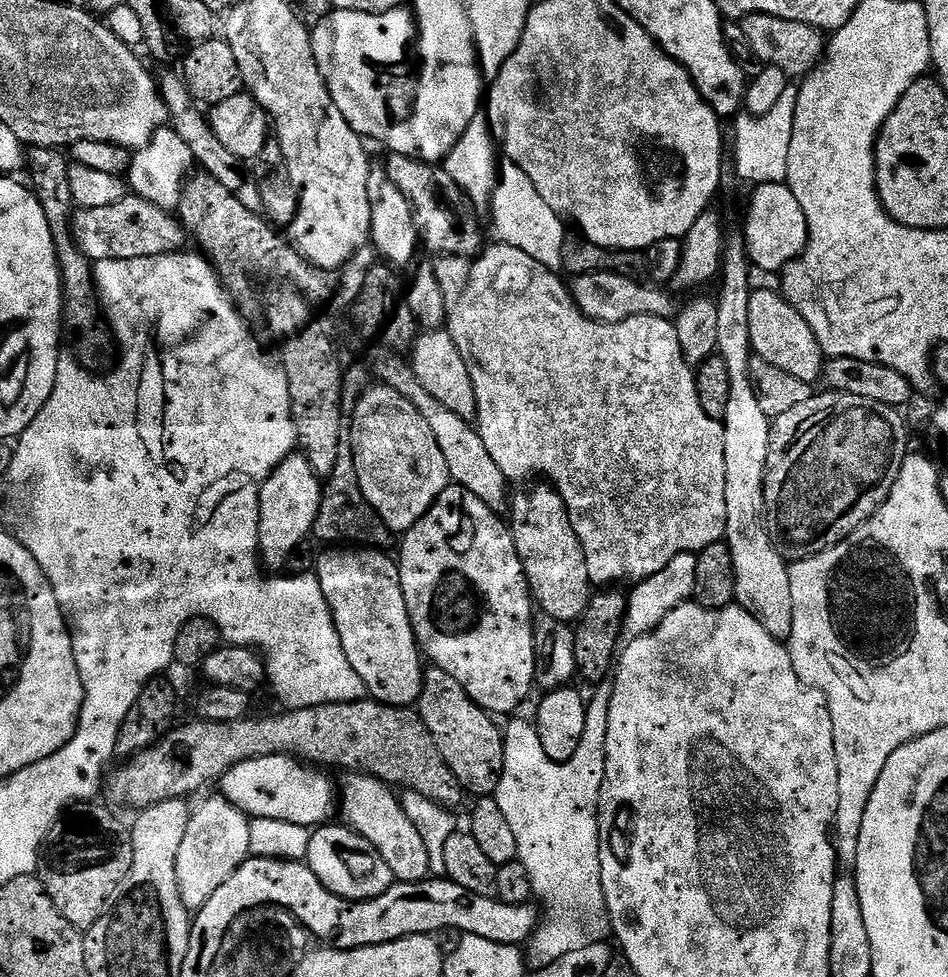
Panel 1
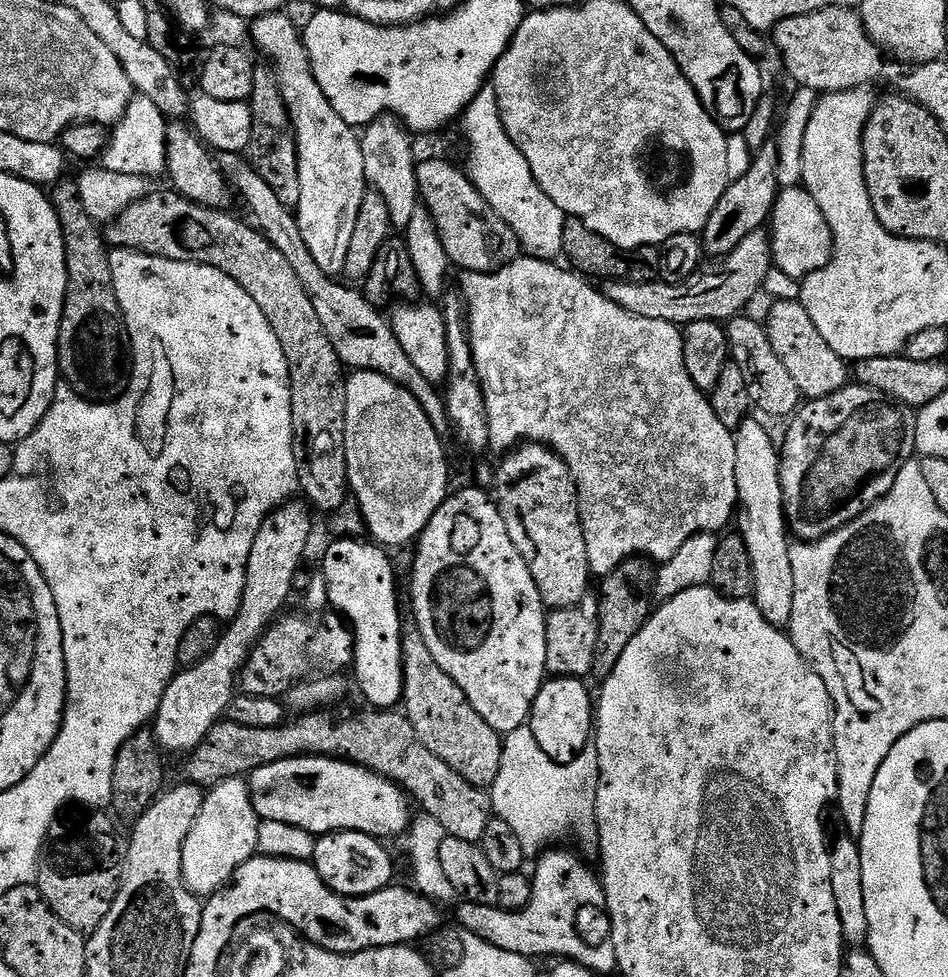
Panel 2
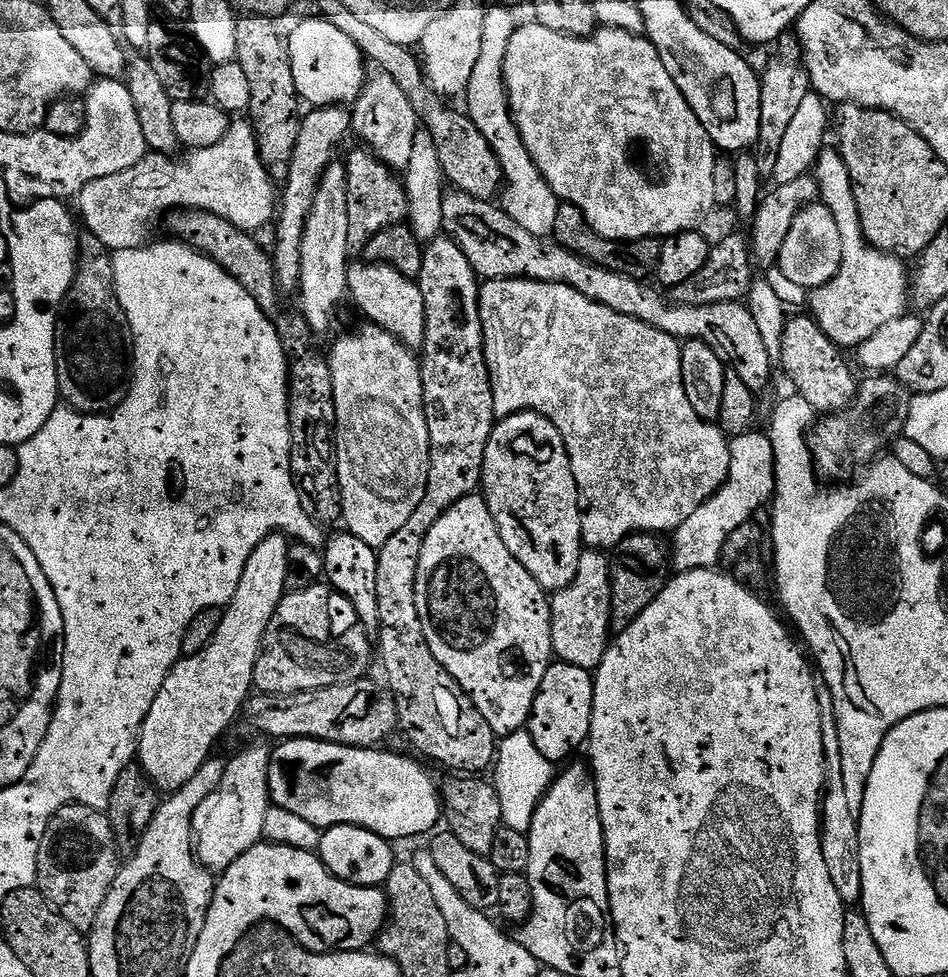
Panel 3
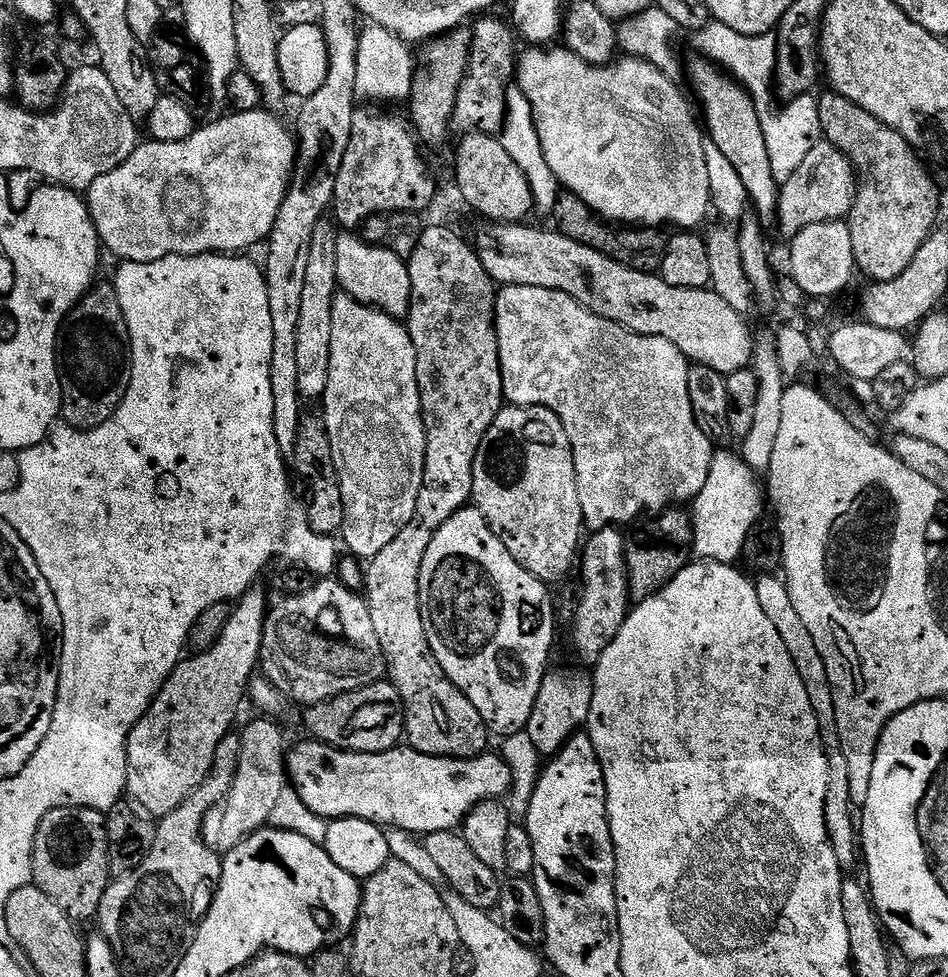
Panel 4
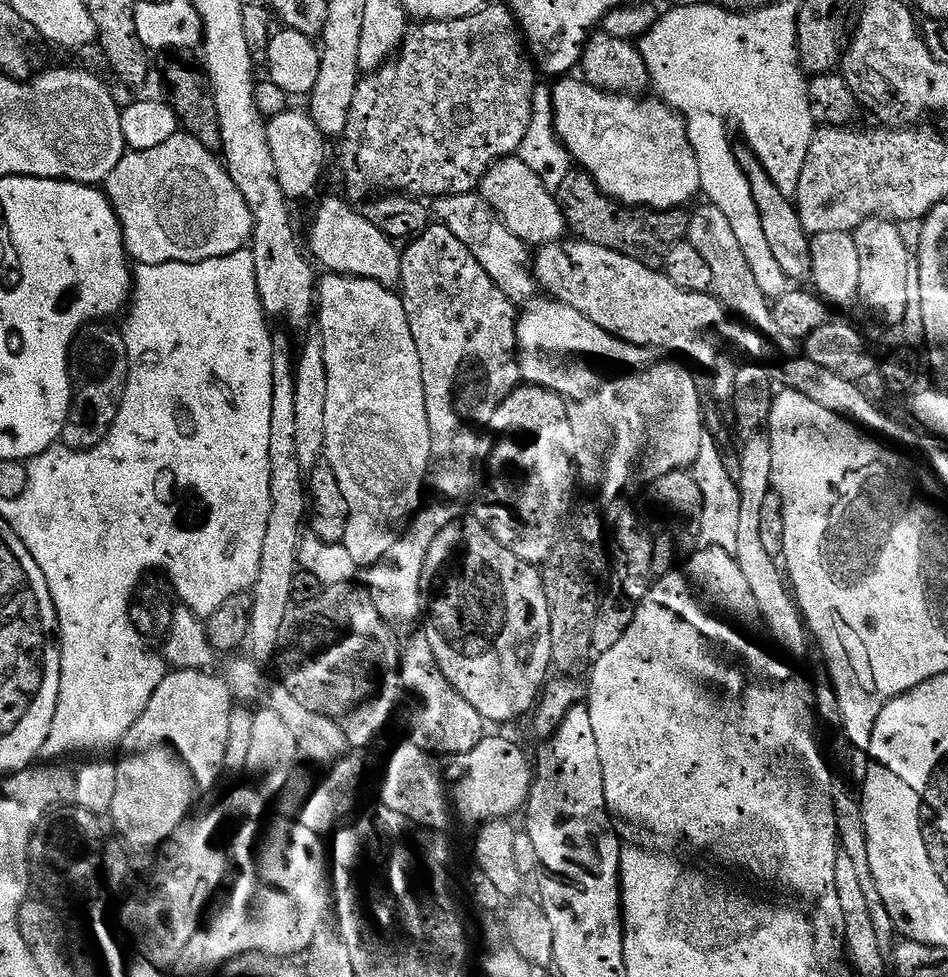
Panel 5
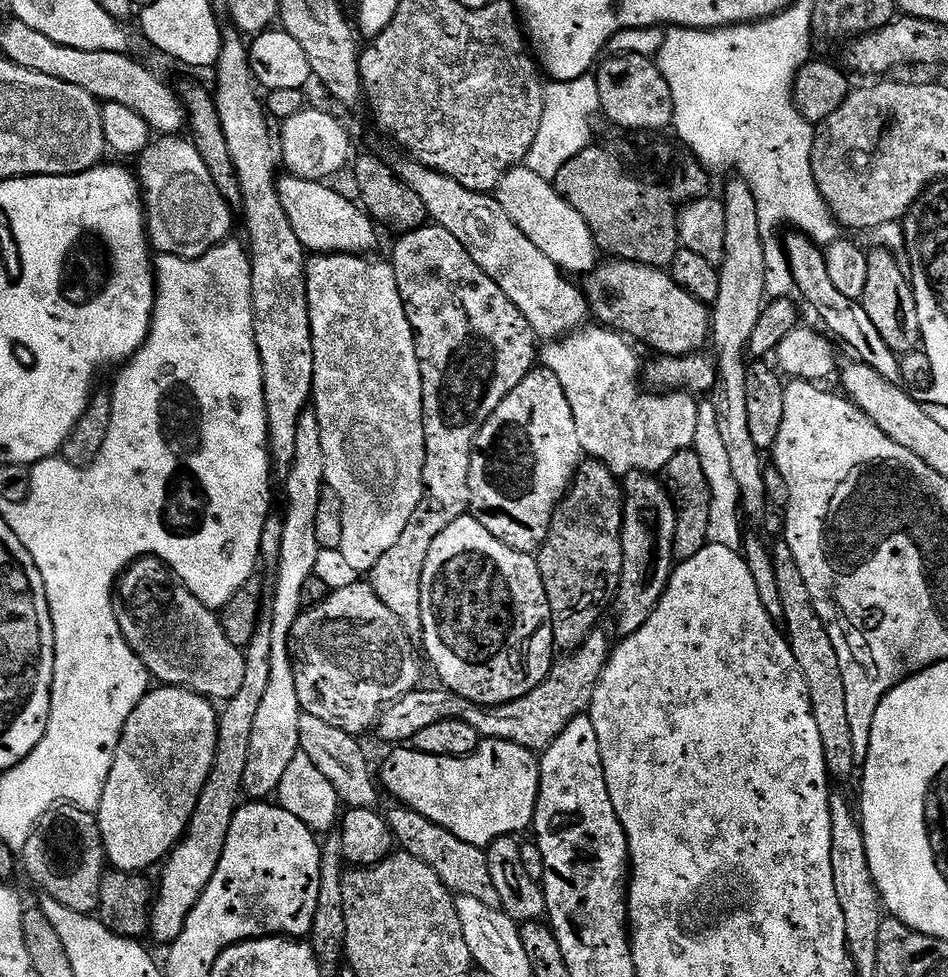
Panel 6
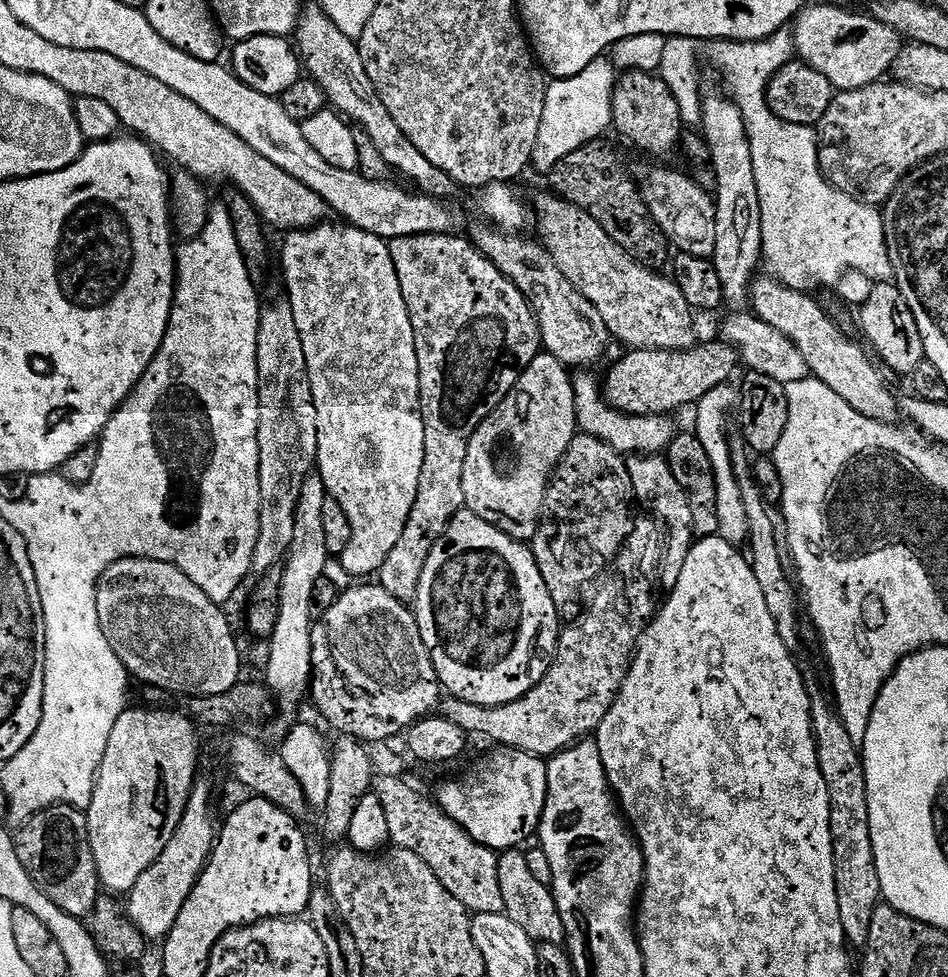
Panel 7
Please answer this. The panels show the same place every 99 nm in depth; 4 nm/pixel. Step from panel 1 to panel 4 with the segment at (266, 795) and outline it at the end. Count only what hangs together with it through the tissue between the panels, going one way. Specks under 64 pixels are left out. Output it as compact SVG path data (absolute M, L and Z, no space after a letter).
M311 738L305 739L305 744L300 744L297 748L289 747L286 752L286 780L290 785L291 791L295 792L296 799L301 800L313 814L329 822L334 820L344 820L346 817L368 820L372 824L379 824L385 829L400 828L411 834L427 834L436 831L453 831L463 825L468 816L469 810L478 806L483 800L500 800L507 797L512 787L512 775L510 766L504 761L503 755L494 754L495 751L489 750L482 756L472 756L469 760L455 760L453 756L431 756L415 752L413 748L407 746L397 746L388 752L343 752L340 748L331 748L329 744L322 744L318 740Z

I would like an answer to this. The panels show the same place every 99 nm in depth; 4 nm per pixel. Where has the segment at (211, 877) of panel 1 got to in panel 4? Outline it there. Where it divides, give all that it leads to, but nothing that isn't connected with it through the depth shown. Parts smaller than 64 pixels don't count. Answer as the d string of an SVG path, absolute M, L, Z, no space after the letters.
M260 719L264 720L256 720L253 724L246 725L244 732L239 733L240 757L232 779L232 787L229 788L223 801L209 810L208 819L202 826L205 846L217 854L226 854L230 850L234 850L246 837L253 836L265 827L272 819L274 802L278 802L278 798L286 791L286 743L284 744L284 736L280 733L278 725L268 721L271 719Z

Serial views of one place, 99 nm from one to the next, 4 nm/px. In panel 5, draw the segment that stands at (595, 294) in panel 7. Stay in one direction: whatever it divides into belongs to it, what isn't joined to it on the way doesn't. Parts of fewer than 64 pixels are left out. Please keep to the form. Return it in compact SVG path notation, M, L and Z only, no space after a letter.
M519 155L496 161L478 185L479 195L500 215L504 225L529 246L555 244L565 239L566 223L560 201Z

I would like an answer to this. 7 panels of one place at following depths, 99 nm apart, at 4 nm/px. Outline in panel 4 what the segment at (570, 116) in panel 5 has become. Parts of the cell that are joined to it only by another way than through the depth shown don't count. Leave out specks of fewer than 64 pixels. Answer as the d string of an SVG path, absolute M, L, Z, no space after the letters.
M532 46L527 49L529 52L521 51L514 80L530 102L538 138L542 142L542 154L546 154L546 162L550 162L550 170L554 170L554 178L558 178L561 189L582 198L582 202L586 202L586 206L590 206L590 210L597 216L620 226L628 226L624 224L673 224L673 229L676 230L699 229L699 224L707 218L708 214L710 215L710 183L707 182L706 153L703 149L706 132L694 108L694 113L692 113L692 108L688 105L689 97L687 95L684 97L680 93L678 86L680 84L675 79L667 77L662 70L656 69L648 60L636 56L624 54L606 64L591 64L578 58L578 54L571 52L567 46L556 47Z

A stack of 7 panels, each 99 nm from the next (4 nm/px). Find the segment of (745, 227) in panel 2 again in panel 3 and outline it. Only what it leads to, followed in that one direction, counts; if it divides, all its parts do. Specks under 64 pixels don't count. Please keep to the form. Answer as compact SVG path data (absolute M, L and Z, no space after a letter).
M791 31L783 32L771 45L772 53L764 64L764 72L759 73L760 97L762 98L762 122L758 130L756 148L759 153L760 170L764 174L775 173L778 166L778 150L782 150L782 142L786 139L786 130L790 130L790 122L794 122L798 110L802 107L802 98L812 92L812 80L804 68L800 54L800 41Z

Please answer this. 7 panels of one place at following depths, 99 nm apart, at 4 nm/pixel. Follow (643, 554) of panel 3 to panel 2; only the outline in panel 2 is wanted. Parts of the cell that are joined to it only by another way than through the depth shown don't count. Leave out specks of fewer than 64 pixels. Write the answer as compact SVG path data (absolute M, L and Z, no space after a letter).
M629 558L610 570L610 574L603 577L599 584L599 595L603 597L600 600L600 645L596 648L596 664L591 675L603 678L612 673L618 658L622 658L622 650L626 650L641 624L647 622L654 611L656 568L647 559Z

